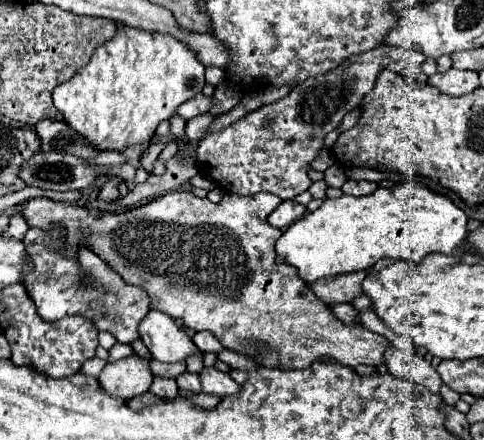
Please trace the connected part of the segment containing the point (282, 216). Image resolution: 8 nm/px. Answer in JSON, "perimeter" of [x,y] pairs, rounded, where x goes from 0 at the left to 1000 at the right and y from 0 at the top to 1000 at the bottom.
{"perimeter":[[[589,455],[589,459],[581,459],[581,468],[572,468],[572,473],[564,477],[564,486],[556,486],[552,505],[556,505],[560,514],[568,514],[568,518],[593,518],[593,514],[601,514],[610,500],[618,500],[630,482],[634,482],[630,468],[614,464],[610,455]]]}

